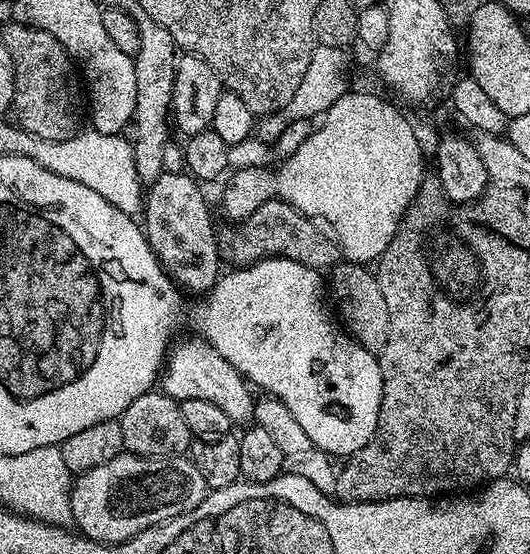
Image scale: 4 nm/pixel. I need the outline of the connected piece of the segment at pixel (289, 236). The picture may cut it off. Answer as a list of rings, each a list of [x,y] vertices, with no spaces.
[[[274,198],[263,202],[263,206],[259,206],[259,210],[255,210],[247,219],[229,227],[233,228],[223,234],[221,232],[216,239],[220,259],[225,262],[230,260],[233,266],[248,266],[267,260],[270,256],[285,256],[308,268],[329,270],[342,259],[341,247],[332,235],[313,217],[304,216],[285,200]]]

